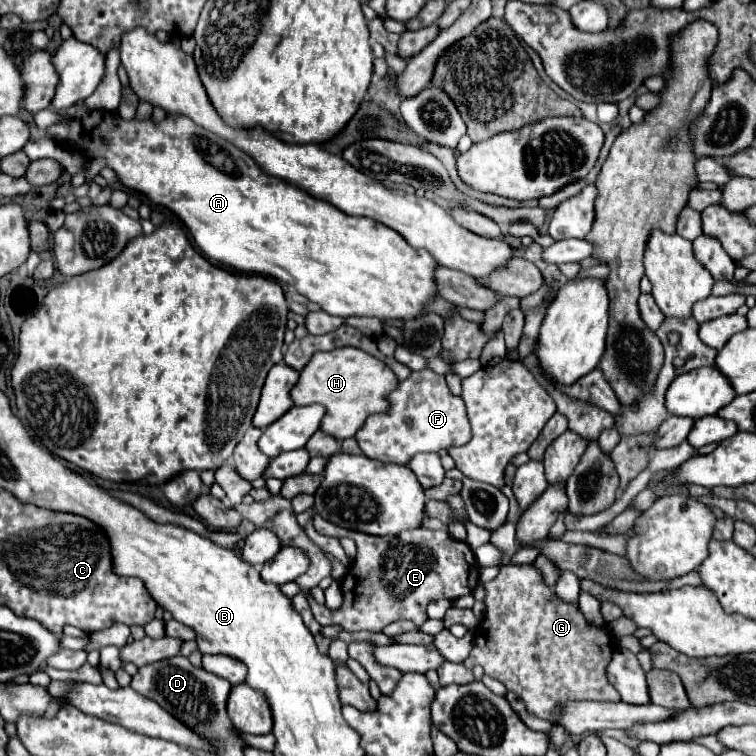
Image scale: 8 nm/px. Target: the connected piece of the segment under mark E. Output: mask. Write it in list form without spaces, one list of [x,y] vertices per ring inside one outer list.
[[[321,515],[313,517],[313,527],[323,535],[351,537],[357,543],[357,557],[341,585],[343,607],[331,611],[325,605],[317,605],[313,597],[307,597],[313,617],[321,625],[341,625],[349,633],[381,633],[385,625],[409,619],[417,629],[421,629],[427,621],[425,609],[433,599],[459,599],[473,593],[479,583],[479,567],[471,547],[449,537],[447,531],[429,531],[419,527],[401,535],[375,537],[333,525]]]

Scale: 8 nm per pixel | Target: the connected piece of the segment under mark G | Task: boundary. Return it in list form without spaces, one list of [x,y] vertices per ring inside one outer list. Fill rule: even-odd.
[[[501,565],[501,573],[489,581],[481,583],[485,587],[487,597],[487,615],[475,631],[475,645],[469,657],[463,661],[467,669],[481,665],[485,675],[501,681],[509,691],[513,691],[523,703],[527,713],[541,717],[545,721],[553,721],[555,709],[567,705],[571,701],[619,701],[619,693],[613,685],[609,685],[605,677],[607,661],[611,661],[611,653],[615,639],[607,635],[607,629],[595,627],[585,621],[577,605],[567,605],[563,601],[555,601],[553,589],[543,585],[541,573],[533,565]]]

